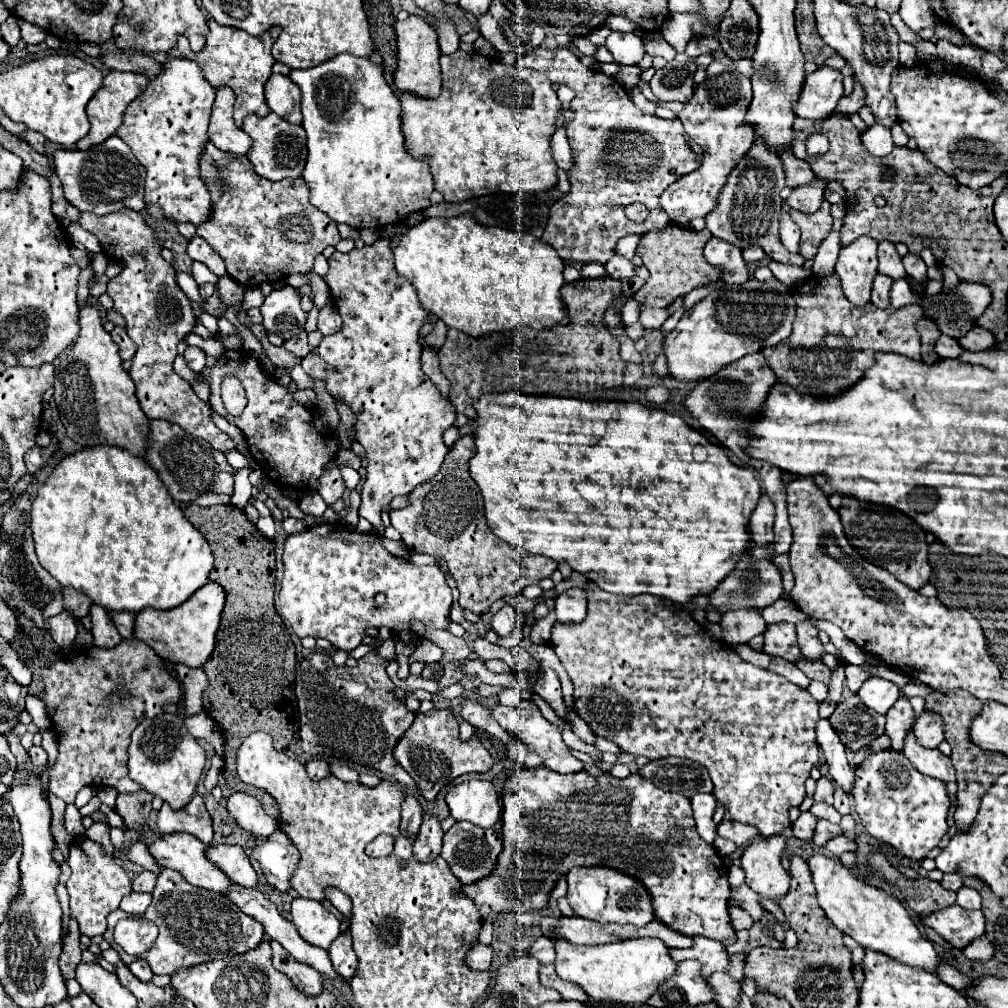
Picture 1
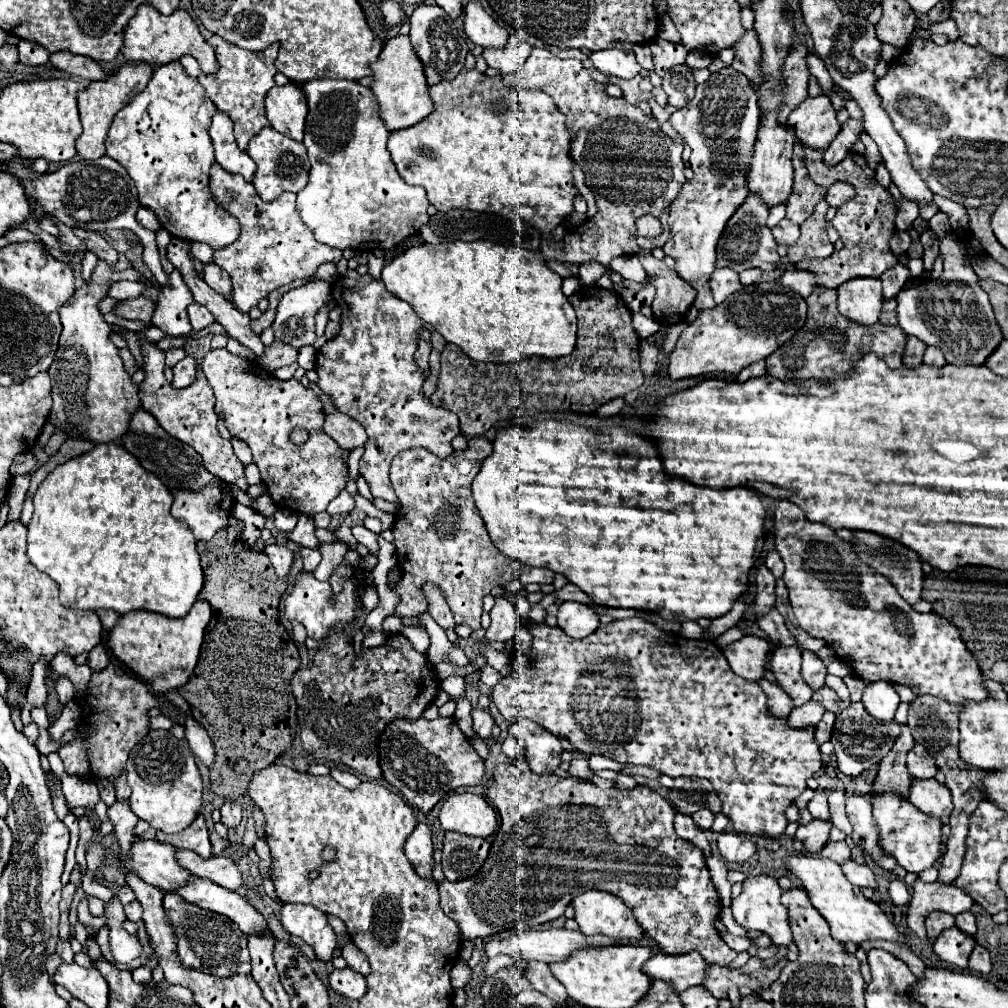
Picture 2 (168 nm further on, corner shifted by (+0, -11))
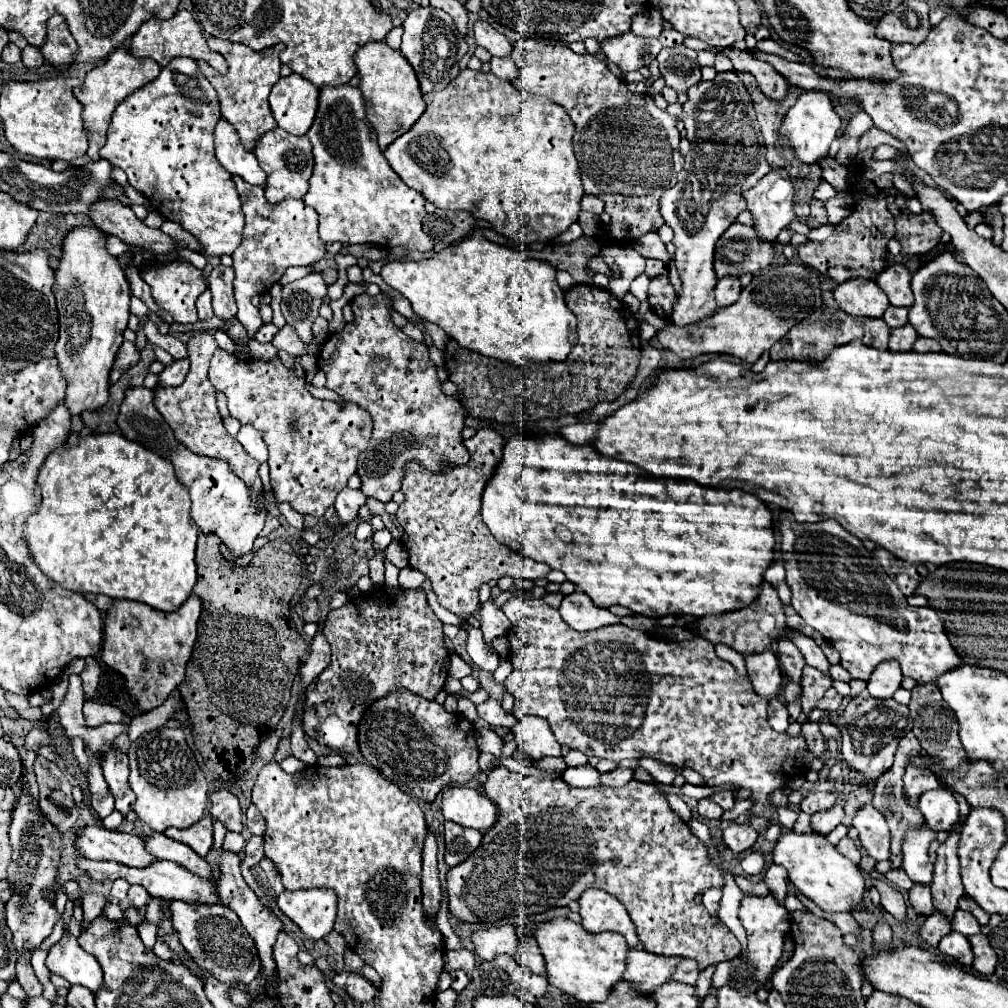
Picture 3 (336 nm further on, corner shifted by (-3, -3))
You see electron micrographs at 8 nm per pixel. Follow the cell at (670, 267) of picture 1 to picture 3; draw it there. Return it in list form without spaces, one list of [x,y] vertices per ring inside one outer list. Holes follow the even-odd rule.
[[[657,276],[657,278],[651,280],[651,284],[649,284],[649,304],[651,304],[651,310],[657,316],[669,318],[675,298],[677,298],[677,294],[675,294],[667,276]]]

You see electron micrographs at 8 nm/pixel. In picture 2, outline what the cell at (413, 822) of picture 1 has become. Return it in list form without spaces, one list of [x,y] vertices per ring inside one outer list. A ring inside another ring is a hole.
[[[416,824],[416,828],[412,830],[412,834],[408,836],[406,844],[404,844],[404,852],[406,858],[414,864],[414,870],[424,876],[424,878],[432,878],[432,840],[430,840],[430,828],[426,824]]]

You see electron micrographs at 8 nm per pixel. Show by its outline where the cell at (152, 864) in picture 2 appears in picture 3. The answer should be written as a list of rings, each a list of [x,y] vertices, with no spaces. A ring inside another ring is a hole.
[[[95,824],[77,832],[75,850],[89,860],[113,860],[135,868],[145,868],[155,860],[155,856],[145,850],[141,836],[105,830]]]

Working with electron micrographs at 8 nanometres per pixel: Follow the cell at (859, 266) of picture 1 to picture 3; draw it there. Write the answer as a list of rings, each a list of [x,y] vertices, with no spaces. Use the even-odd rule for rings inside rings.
[[[847,280],[839,284],[833,292],[835,302],[851,316],[865,316],[865,318],[883,318],[889,300],[885,292],[873,280]]]

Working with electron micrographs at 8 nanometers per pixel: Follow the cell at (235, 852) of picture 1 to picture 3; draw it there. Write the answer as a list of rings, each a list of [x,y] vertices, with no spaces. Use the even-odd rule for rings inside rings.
[[[149,834],[145,836],[145,848],[149,854],[153,854],[159,860],[171,860],[177,862],[179,866],[187,868],[189,872],[201,876],[201,878],[213,878],[209,864],[205,862],[205,858],[197,856],[191,848],[187,848],[187,844],[179,844],[171,838],[167,838],[165,834]]]

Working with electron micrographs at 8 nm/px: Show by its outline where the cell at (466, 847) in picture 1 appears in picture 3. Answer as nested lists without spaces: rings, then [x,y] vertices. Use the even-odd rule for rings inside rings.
[[[445,822],[445,862],[455,866],[463,862],[481,844],[483,834],[479,830],[463,828],[455,822]]]

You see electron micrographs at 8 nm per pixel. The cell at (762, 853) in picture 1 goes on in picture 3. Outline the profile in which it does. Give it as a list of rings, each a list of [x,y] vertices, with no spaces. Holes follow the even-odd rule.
[[[767,894],[763,898],[745,896],[739,908],[739,918],[747,932],[747,948],[745,952],[741,952],[739,958],[733,960],[733,970],[729,974],[727,986],[739,988],[739,992],[743,994],[753,994],[767,984],[783,954],[783,928],[789,928],[789,914],[785,906],[777,904],[775,898]]]

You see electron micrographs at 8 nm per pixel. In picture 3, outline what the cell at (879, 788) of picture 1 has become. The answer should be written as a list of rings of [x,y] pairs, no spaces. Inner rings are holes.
[[[927,826],[915,828],[907,832],[907,838],[903,842],[903,870],[915,884],[931,884],[933,876],[933,864],[927,856],[931,840],[937,838],[937,832],[929,830]]]

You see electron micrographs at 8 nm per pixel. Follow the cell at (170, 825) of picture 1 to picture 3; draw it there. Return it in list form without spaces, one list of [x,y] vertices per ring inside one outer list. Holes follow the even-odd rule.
[[[203,816],[197,824],[189,826],[187,830],[179,830],[179,828],[167,828],[165,836],[187,844],[189,848],[193,848],[201,858],[207,856],[207,852],[211,850],[213,844],[213,822],[209,816]]]

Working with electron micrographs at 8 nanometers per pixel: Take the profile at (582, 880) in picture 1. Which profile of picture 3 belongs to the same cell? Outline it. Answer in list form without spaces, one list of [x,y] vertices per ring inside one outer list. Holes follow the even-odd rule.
[[[585,890],[583,896],[579,898],[579,914],[581,914],[581,926],[591,932],[591,934],[599,934],[599,932],[617,932],[627,940],[629,948],[637,948],[639,946],[639,938],[635,932],[635,924],[629,918],[627,910],[623,908],[623,904],[603,892],[603,890]]]

